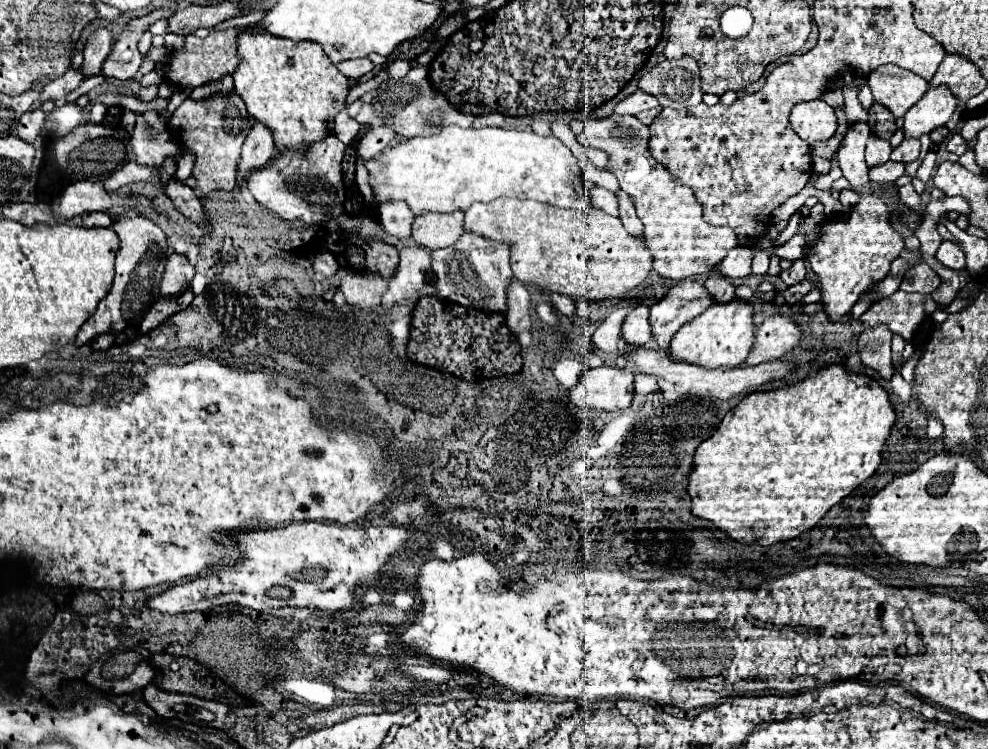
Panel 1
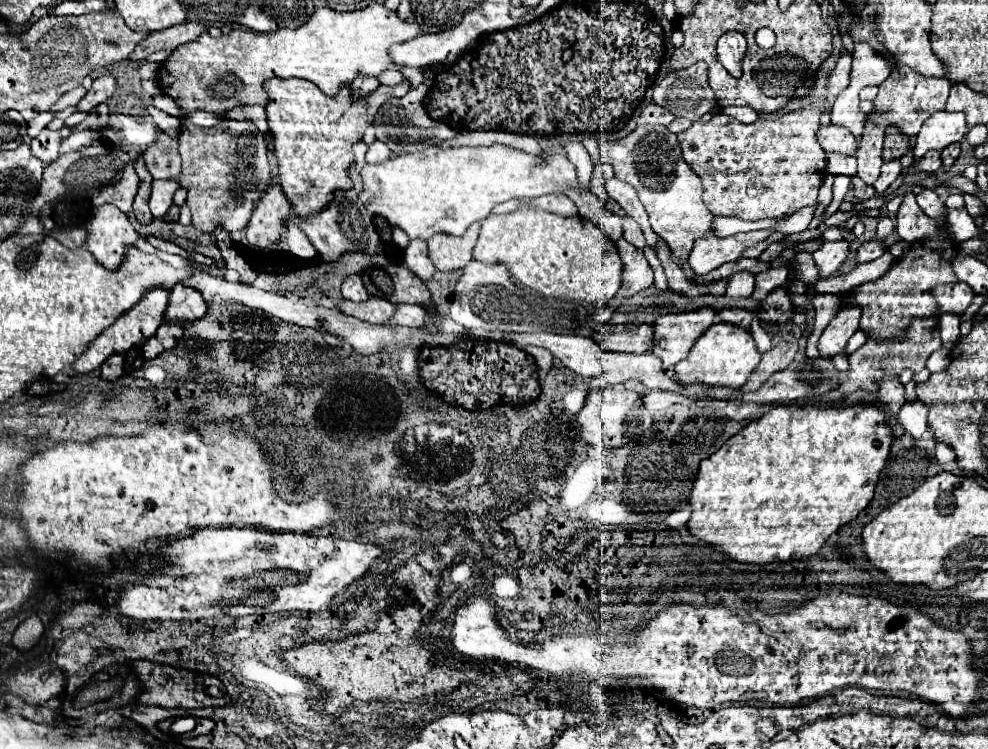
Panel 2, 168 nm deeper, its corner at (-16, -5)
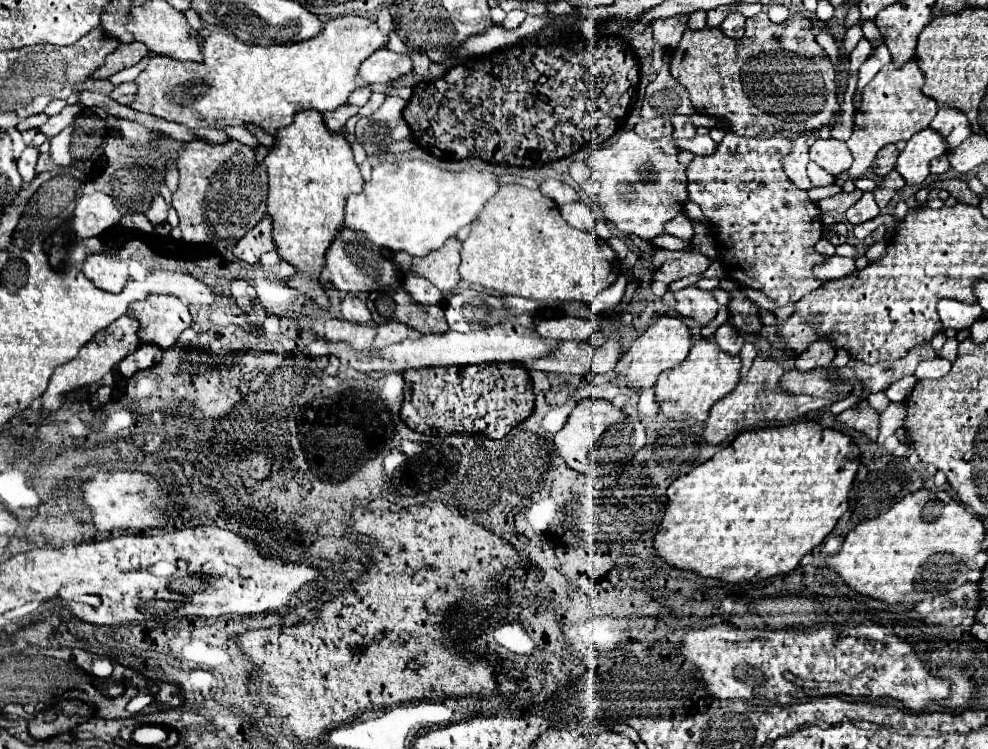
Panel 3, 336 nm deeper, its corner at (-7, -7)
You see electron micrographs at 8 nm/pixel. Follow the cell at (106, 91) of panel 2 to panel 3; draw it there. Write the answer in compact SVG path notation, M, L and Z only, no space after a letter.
M81 103L67 105L61 113L57 113L57 115L53 115L53 117L49 117L49 121L47 121L45 125L41 125L41 127L39 127L39 131L41 131L41 133L45 133L45 135L49 135L49 137L53 137L53 135L61 133L65 127L69 127L69 125L71 125L71 121L79 115L79 111L81 111L81 109L83 109L83 105L81 105Z

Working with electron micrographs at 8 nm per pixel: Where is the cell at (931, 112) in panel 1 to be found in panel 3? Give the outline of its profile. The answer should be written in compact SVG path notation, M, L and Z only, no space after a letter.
M927 127L907 141L907 147L899 153L895 169L909 185L917 185L929 175L931 159L941 157L943 153L947 153L947 139L939 131Z

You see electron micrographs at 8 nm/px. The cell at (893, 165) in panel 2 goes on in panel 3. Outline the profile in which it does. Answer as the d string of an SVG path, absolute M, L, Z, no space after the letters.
M863 193L863 197L845 211L845 217L849 223L857 225L857 223L869 221L869 219L875 219L879 213L881 213L881 209L877 207L873 193Z

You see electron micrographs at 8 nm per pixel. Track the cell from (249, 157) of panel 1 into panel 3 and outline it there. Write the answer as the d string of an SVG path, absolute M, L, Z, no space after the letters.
M265 213L263 221L259 221L259 225L255 225L255 229L251 229L251 233L245 233L233 247L233 253L247 263L257 263L259 257L265 251L273 251L275 249L275 241L271 235L273 229L273 221L271 215Z

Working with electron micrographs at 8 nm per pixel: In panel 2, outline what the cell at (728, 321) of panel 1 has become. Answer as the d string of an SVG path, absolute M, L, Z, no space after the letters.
M718 323L708 327L708 331L694 343L686 361L680 361L674 367L674 377L676 377L676 383L682 383L682 385L702 383L706 387L740 389L758 363L760 363L760 353L754 345L752 335L740 327Z

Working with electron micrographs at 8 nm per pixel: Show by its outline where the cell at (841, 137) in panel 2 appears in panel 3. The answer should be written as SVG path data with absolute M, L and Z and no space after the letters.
M833 137L817 139L809 149L809 157L811 157L811 161L821 165L825 171L829 171L835 177L839 177L843 171L847 171L853 163L847 143L833 139Z

